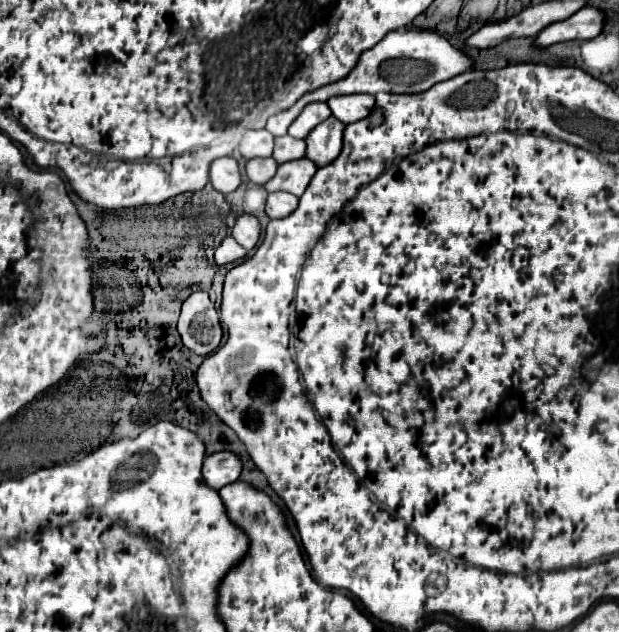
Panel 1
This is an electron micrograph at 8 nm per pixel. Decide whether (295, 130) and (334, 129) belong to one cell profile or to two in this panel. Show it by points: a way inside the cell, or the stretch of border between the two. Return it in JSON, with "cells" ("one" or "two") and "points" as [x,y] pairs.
{"cells":"two","points":[[305,140],[310,135],[310,132],[313,132],[314,128],[318,127],[318,124],[322,124],[322,122],[330,119],[333,115]]}

